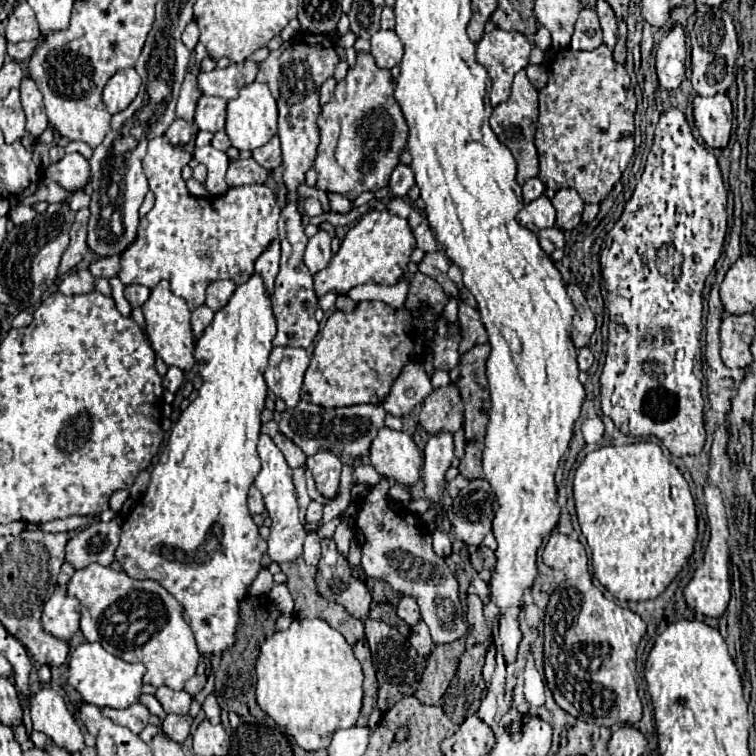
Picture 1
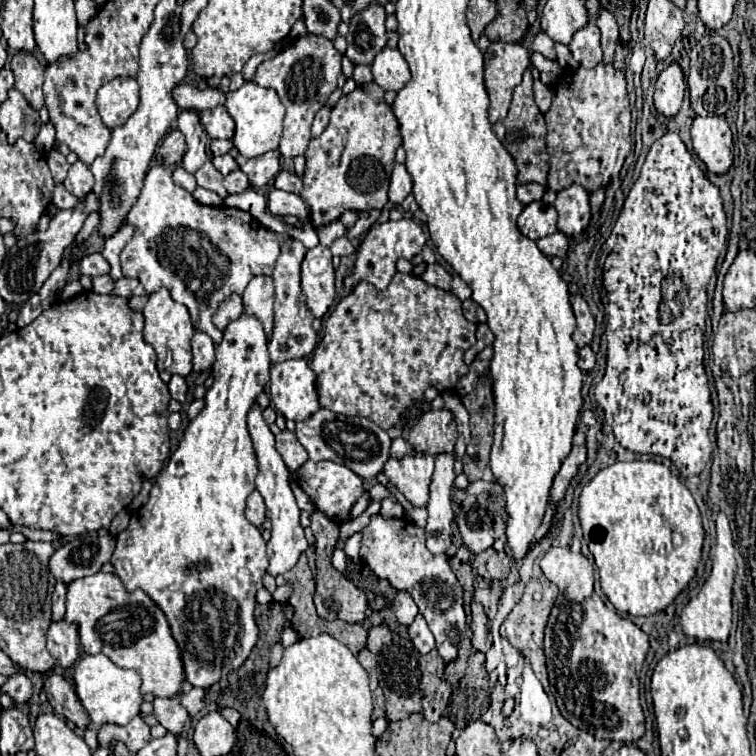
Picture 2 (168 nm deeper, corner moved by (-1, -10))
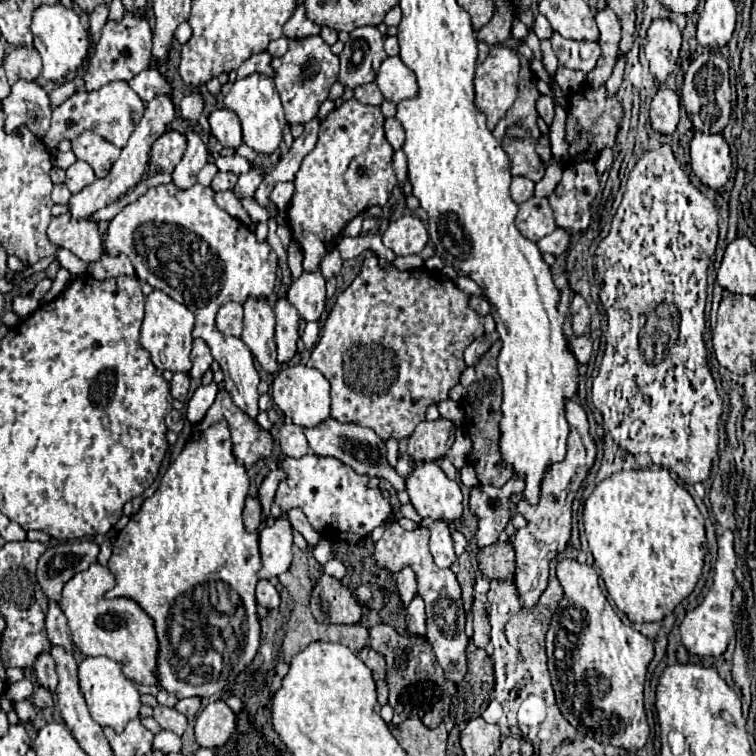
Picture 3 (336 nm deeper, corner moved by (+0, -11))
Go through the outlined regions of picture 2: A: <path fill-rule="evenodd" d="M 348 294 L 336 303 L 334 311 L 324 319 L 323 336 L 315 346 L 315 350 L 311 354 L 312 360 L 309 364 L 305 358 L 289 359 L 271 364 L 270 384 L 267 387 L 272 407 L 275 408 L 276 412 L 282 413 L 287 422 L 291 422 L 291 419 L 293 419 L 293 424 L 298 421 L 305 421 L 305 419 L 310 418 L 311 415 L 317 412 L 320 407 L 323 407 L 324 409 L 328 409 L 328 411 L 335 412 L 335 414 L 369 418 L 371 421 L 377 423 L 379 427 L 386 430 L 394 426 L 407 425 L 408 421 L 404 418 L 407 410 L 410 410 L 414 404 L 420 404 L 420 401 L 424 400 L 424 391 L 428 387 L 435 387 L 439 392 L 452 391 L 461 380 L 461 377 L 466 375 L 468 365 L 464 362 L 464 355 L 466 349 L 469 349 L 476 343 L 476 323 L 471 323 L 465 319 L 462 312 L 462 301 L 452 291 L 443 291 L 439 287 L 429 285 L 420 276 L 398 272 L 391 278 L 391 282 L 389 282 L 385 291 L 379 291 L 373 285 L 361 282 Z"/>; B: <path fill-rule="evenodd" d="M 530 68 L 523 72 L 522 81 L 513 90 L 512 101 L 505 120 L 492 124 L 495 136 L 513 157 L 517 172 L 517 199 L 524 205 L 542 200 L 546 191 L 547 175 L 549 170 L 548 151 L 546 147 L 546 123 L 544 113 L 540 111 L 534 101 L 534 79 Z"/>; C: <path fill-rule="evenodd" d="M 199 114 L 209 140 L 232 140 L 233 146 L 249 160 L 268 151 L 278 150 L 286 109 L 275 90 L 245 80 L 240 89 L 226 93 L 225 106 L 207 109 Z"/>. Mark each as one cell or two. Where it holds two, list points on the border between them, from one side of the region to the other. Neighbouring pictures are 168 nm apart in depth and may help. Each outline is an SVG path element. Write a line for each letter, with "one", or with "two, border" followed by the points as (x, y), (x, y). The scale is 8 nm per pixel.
A: two, border (309, 363), (309, 368), (315, 376), (315, 390), (320, 406)
B: two, border (518, 185), (526, 182), (538, 182), (545, 186)
C: two, border (225, 106), (234, 123), (232, 139)

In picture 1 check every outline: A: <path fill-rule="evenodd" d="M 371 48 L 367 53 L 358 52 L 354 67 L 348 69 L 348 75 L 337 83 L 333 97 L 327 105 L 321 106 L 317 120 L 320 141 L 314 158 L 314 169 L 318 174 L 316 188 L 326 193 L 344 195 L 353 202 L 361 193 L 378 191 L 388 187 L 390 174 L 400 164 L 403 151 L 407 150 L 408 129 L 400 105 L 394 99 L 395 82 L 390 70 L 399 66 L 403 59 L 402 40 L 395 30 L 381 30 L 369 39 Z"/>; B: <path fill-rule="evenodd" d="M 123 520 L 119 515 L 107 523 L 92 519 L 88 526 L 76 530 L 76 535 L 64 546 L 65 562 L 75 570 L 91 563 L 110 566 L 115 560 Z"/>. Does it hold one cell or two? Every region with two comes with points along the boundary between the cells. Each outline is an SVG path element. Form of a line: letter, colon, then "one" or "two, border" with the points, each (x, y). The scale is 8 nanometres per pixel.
A: two, border (369, 51), (378, 66), (389, 70)
B: one

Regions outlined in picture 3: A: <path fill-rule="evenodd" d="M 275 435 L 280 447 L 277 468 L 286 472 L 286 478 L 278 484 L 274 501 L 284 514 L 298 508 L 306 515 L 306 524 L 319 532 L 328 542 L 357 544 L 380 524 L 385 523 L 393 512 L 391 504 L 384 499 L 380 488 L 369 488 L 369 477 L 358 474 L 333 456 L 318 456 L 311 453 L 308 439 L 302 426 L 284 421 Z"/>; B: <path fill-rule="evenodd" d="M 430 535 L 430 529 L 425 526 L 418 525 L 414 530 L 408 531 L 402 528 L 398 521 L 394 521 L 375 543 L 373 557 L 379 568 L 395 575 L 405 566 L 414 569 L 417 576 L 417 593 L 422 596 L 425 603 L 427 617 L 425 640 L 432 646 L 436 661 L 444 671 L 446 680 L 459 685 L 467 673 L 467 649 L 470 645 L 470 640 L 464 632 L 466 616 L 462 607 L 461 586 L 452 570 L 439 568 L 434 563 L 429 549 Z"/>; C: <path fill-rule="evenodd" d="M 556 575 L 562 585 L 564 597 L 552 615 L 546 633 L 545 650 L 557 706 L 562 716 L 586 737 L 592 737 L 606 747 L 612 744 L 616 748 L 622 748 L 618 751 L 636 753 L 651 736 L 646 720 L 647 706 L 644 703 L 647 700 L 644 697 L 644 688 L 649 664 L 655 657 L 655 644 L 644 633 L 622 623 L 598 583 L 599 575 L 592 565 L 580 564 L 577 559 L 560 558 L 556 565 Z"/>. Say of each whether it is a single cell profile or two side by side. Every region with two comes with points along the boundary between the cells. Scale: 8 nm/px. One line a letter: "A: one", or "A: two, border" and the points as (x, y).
A: two, border (310, 453), (305, 453), (300, 457), (282, 457)
B: one
C: one

